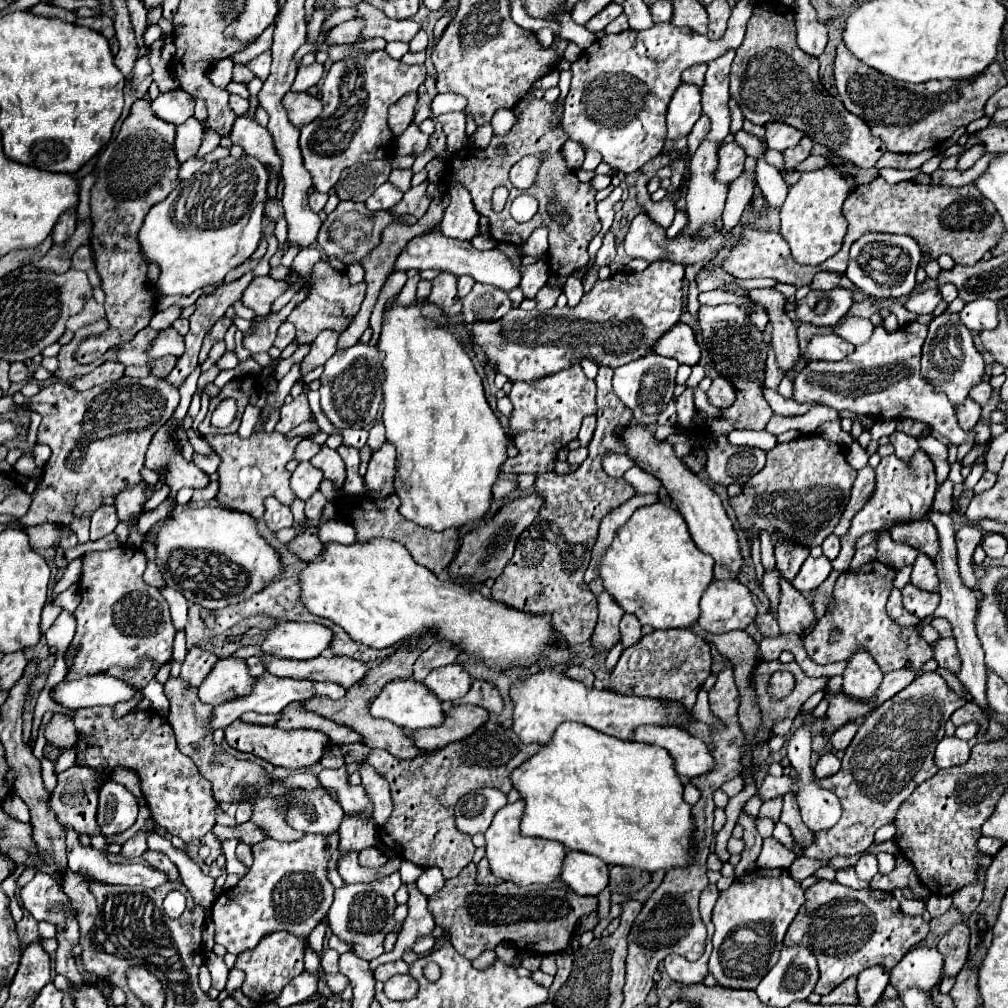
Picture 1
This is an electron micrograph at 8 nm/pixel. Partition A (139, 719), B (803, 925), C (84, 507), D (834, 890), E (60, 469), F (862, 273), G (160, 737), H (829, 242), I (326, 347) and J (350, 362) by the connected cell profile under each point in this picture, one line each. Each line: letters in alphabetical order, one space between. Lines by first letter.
A G
B D
C E
F
H
I
J

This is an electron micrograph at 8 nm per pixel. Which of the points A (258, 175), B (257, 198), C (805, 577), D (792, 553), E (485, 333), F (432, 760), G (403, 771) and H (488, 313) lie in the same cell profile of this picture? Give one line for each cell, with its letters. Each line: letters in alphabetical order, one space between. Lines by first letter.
A B
C
D
E
F G
H

